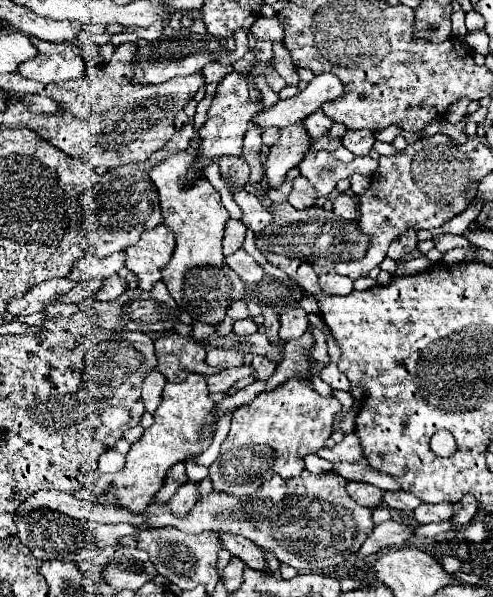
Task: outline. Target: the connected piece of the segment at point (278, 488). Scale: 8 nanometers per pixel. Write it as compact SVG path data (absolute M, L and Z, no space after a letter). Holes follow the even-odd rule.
M301 471L299 477L281 479L273 475L271 481L265 481L253 495L225 495L219 491L211 491L201 497L193 509L185 515L173 515L167 505L149 503L149 507L141 515L133 515L125 511L125 507L113 505L93 505L97 517L89 517L97 523L129 523L129 525L149 525L149 527L177 527L179 531L199 535L203 531L215 533L231 533L241 535L257 543L261 549L271 551L281 563L295 567L299 573L325 571L339 563L343 563L351 553L357 553L365 543L369 531L373 531L371 509L357 505L345 491L347 481L337 473L321 473L313 475L309 471ZM263 519L271 519L263 527Z

